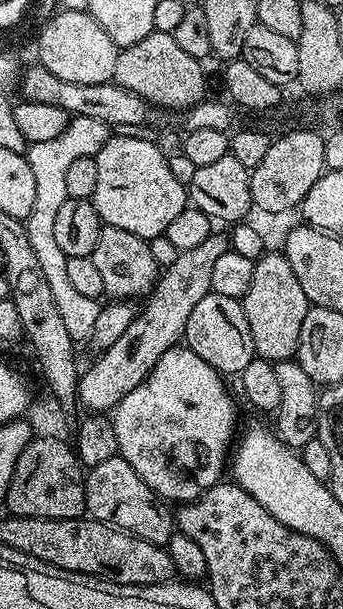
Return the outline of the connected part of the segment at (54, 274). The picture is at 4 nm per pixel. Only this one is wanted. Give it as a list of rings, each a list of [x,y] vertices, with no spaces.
[[[74,116],[70,119],[68,126],[55,138],[32,144],[25,152],[26,160],[31,166],[31,172],[35,179],[34,205],[26,220],[28,238],[42,267],[43,274],[46,275],[51,294],[54,295],[55,307],[62,315],[63,324],[67,327],[69,335],[79,342],[92,335],[102,305],[100,301],[84,297],[83,294],[77,293],[76,289],[73,289],[71,281],[68,280],[67,256],[63,254],[63,250],[56,243],[55,221],[60,207],[69,199],[66,185],[68,167],[77,158],[96,157],[99,150],[109,140],[110,135],[111,130],[105,123],[95,120],[95,118]]]

